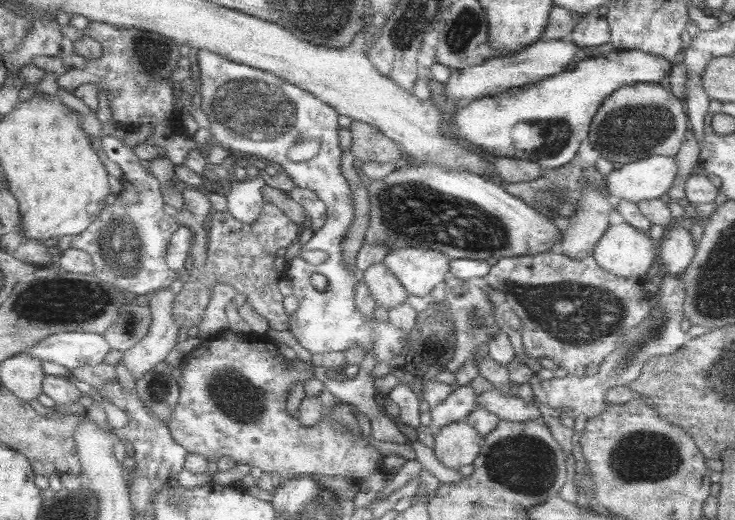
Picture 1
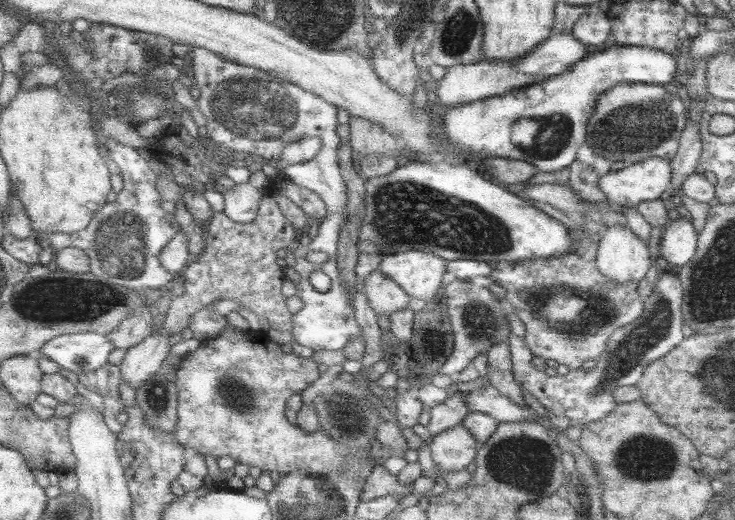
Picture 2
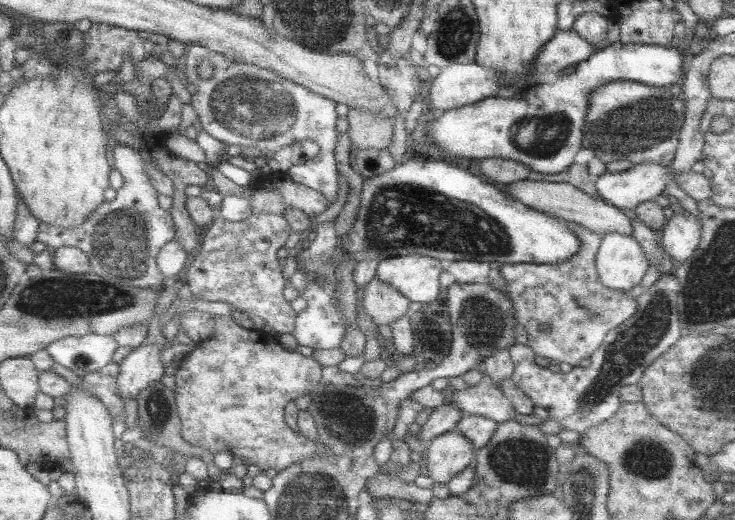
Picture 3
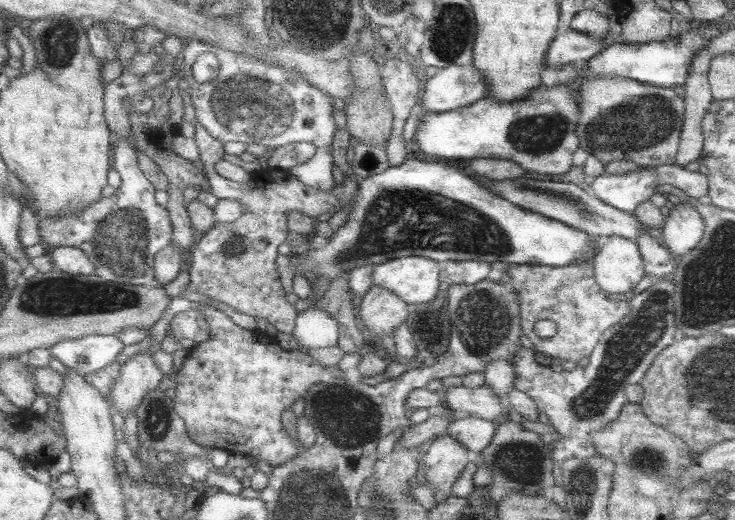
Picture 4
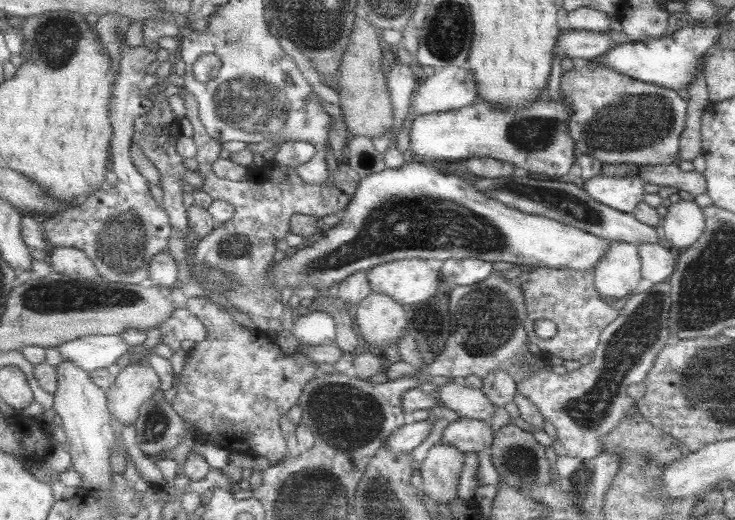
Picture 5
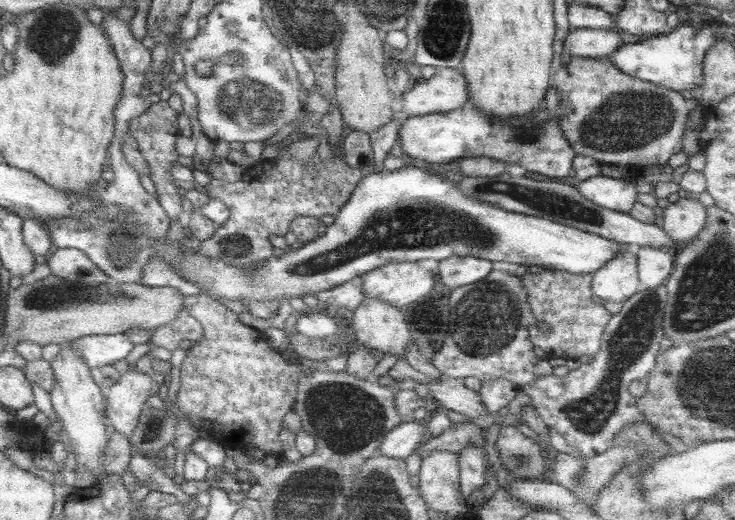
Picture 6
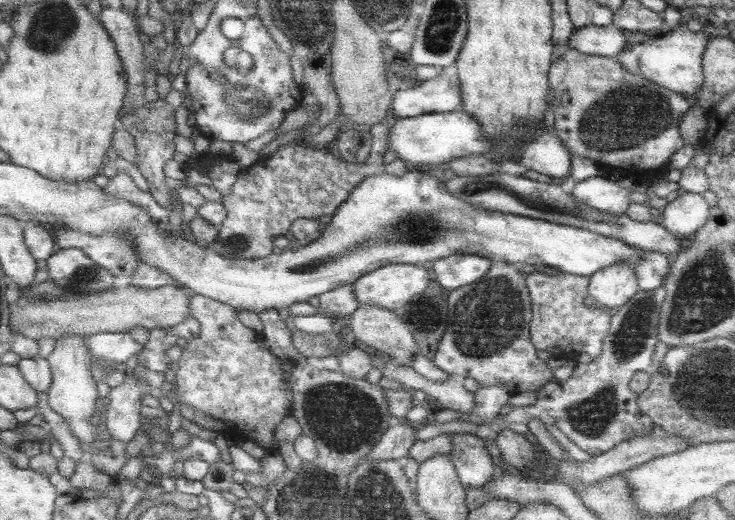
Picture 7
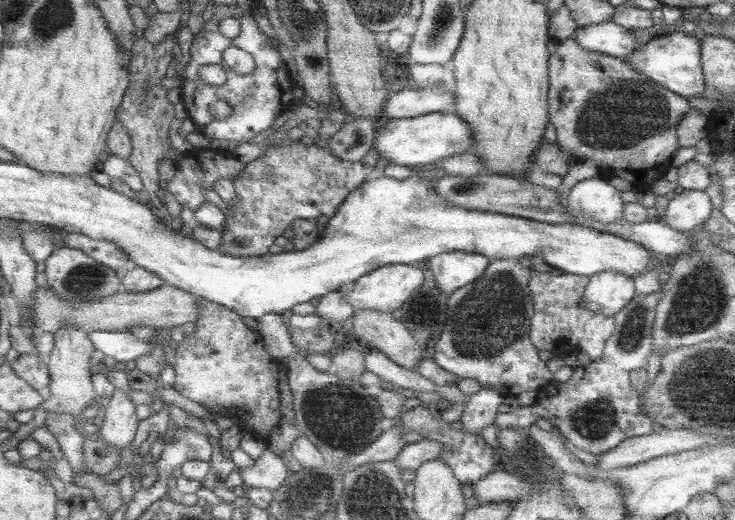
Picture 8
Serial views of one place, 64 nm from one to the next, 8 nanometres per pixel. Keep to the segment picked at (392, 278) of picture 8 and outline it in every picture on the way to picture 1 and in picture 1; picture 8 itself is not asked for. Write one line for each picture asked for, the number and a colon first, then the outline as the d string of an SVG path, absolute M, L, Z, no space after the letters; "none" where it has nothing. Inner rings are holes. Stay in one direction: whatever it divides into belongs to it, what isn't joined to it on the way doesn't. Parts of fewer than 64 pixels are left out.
1: M407 246L391 250L385 264L397 274L397 280L411 296L427 298L437 284L449 280L453 258L441 250Z
2: M407 250L385 256L381 270L395 280L411 298L431 302L437 290L443 288L449 272L449 262L433 252Z
3: M409 254L387 258L379 264L377 278L393 284L411 302L435 302L441 298L441 278L447 272L447 264L439 258Z
4: M405 256L377 264L373 280L379 288L391 290L397 298L417 306L421 302L431 302L441 294L443 270L443 264L433 258Z
5: M405 258L405 260L381 264L369 272L371 290L377 294L391 296L393 300L401 302L401 306L419 304L437 294L439 282L443 280L443 274L439 272L441 268L443 268L443 260L425 260L425 258Z
6: M431 258L419 260L419 262L391 262L387 266L381 266L365 274L365 296L389 302L395 308L409 306L415 300L425 298L429 296L429 292L433 292L435 282L437 282L435 276L439 276L439 262Z
7: M419 262L417 266L415 264L391 264L391 266L375 270L373 274L365 274L365 278L355 282L357 300L361 302L361 306L379 306L385 310L403 308L415 296L425 292L427 286L431 284L431 276L429 276L429 270L425 270L425 266L427 262Z

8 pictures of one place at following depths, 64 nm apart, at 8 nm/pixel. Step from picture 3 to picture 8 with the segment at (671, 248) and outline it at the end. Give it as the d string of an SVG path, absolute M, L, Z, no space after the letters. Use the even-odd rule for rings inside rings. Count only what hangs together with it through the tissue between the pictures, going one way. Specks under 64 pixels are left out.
M689 190L683 194L675 194L675 198L669 200L661 222L671 230L685 234L695 226L703 224L711 216L711 212L713 212L713 206L709 204L709 198L705 196L705 192Z

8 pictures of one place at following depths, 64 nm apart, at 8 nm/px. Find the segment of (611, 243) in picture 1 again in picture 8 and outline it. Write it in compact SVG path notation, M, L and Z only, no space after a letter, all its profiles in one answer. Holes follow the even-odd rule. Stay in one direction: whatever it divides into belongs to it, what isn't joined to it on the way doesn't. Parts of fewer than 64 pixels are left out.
M613 270L593 274L585 286L583 304L599 310L605 318L611 318L635 296L633 280L635 278Z

